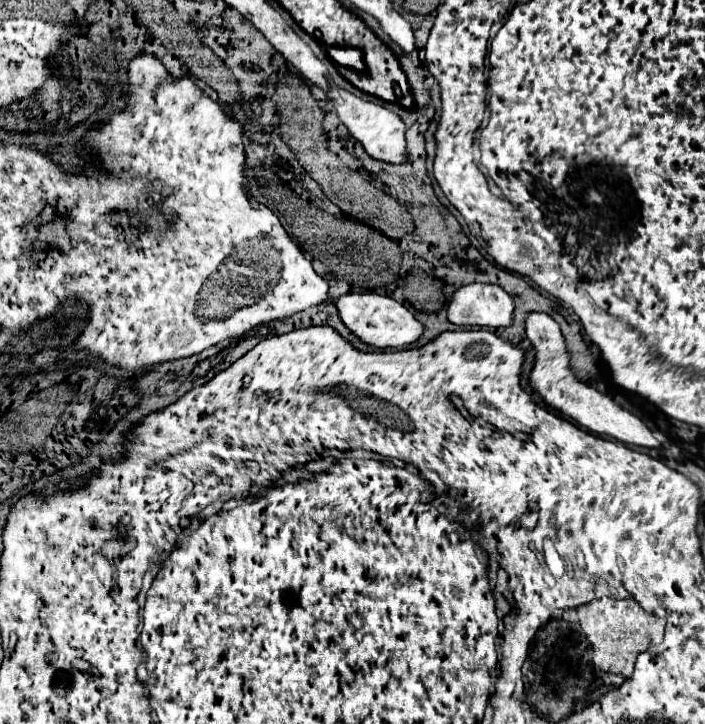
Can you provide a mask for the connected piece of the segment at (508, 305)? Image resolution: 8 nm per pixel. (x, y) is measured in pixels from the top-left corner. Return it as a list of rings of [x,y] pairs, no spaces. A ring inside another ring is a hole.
[[[464,285],[452,295],[450,321],[460,327],[508,327],[514,321],[514,301],[500,285]]]

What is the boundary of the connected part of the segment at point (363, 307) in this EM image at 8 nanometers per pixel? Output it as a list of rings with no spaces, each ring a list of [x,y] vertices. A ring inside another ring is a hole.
[[[374,291],[361,293],[346,293],[332,301],[336,309],[341,311],[340,317],[344,325],[366,345],[376,349],[404,349],[412,343],[416,343],[422,337],[424,325],[418,323],[414,313],[406,309],[403,304],[390,296],[380,295]]]

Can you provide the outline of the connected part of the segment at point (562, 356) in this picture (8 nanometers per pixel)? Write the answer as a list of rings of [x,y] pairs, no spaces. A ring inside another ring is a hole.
[[[530,313],[526,319],[526,335],[536,349],[536,365],[530,375],[530,383],[544,397],[546,405],[550,405],[552,409],[558,409],[562,415],[570,417],[570,421],[578,423],[580,427],[592,433],[608,435],[628,445],[662,447],[662,441],[654,437],[654,431],[640,417],[636,417],[634,413],[618,405],[610,395],[600,393],[598,389],[590,387],[588,383],[580,381],[574,375],[570,367],[570,353],[566,349],[560,325],[548,313]]]

